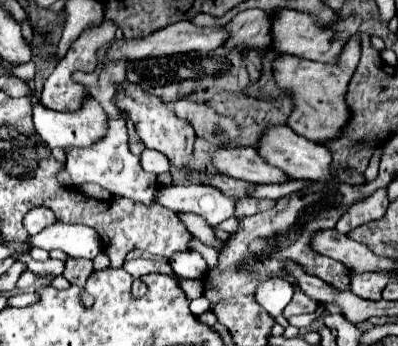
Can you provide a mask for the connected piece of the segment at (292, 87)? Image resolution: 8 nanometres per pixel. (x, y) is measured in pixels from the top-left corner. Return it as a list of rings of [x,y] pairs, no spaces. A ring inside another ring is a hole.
[[[355,35],[349,39],[347,47],[343,49],[337,65],[317,63],[293,55],[281,55],[273,63],[277,85],[295,99],[295,111],[291,113],[291,121],[289,121],[289,127],[295,133],[317,143],[327,143],[343,133],[343,129],[351,119],[351,109],[345,101],[347,85],[357,69],[359,55],[361,55],[361,35]]]

